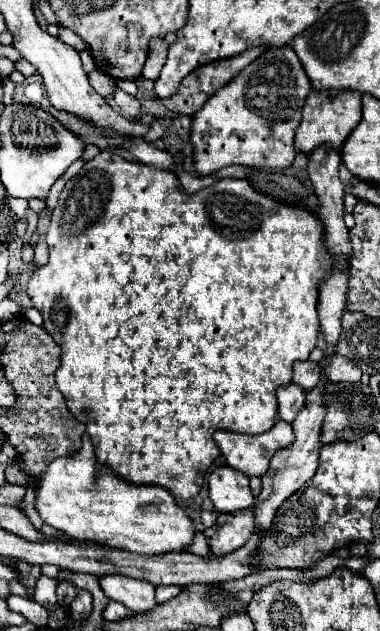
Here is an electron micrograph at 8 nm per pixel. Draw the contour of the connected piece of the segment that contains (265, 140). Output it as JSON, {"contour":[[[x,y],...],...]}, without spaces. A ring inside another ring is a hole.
{"contour":[[[290,45],[266,49],[192,117],[190,141],[194,145],[196,171],[210,175],[228,165],[288,169],[296,155],[294,131],[300,125],[300,109],[310,89],[308,75]]]}

